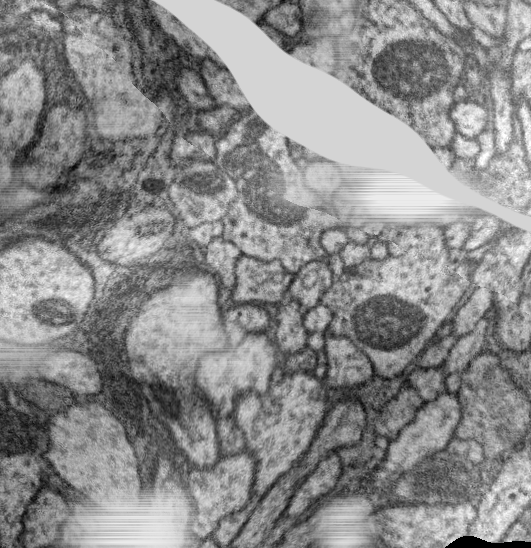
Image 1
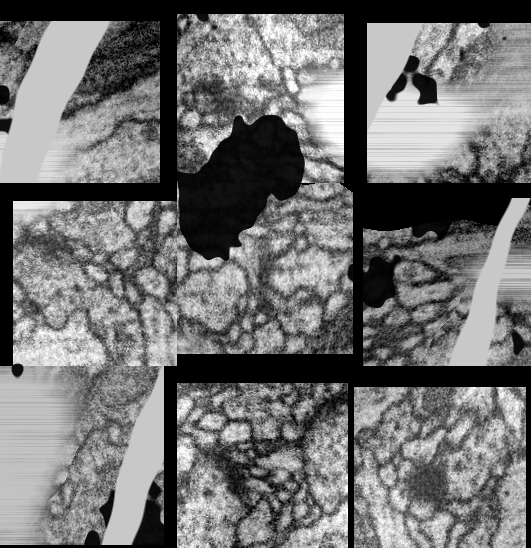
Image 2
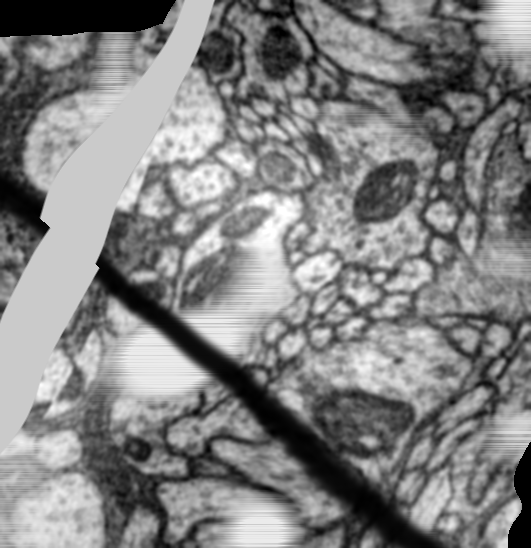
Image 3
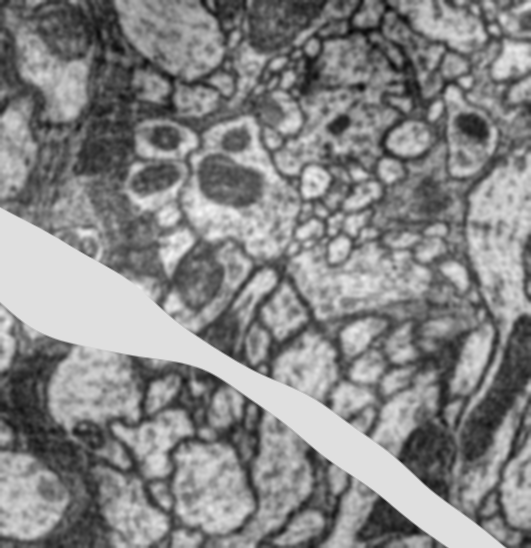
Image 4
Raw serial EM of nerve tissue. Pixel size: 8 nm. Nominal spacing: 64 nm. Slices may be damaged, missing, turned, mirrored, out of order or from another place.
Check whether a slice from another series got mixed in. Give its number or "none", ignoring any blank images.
2

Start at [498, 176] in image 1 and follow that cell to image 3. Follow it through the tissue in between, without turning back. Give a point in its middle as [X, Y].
[501, 287]

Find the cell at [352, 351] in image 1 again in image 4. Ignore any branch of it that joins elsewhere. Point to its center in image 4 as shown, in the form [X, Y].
[281, 309]

